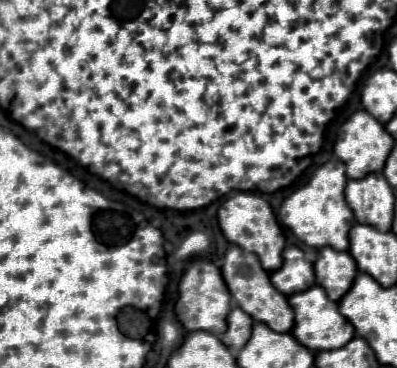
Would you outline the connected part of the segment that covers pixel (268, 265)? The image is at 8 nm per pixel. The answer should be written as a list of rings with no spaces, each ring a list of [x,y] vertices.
[[[243,191],[233,193],[219,207],[217,215],[219,215],[219,227],[221,227],[223,235],[227,237],[227,241],[239,245],[241,249],[247,249],[249,253],[255,253],[259,257],[263,269],[267,269],[269,273],[279,269],[279,265],[283,263],[281,251],[285,247],[285,235],[273,215],[271,205],[263,197],[259,197],[255,193],[243,193]]]

